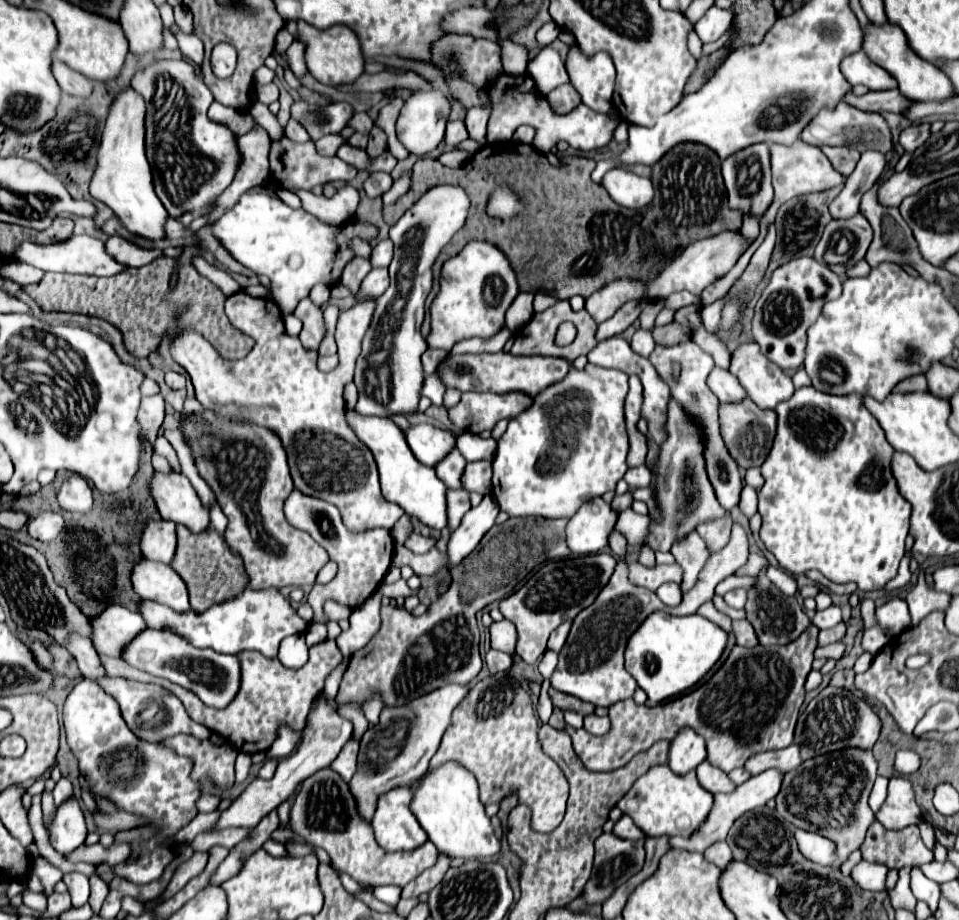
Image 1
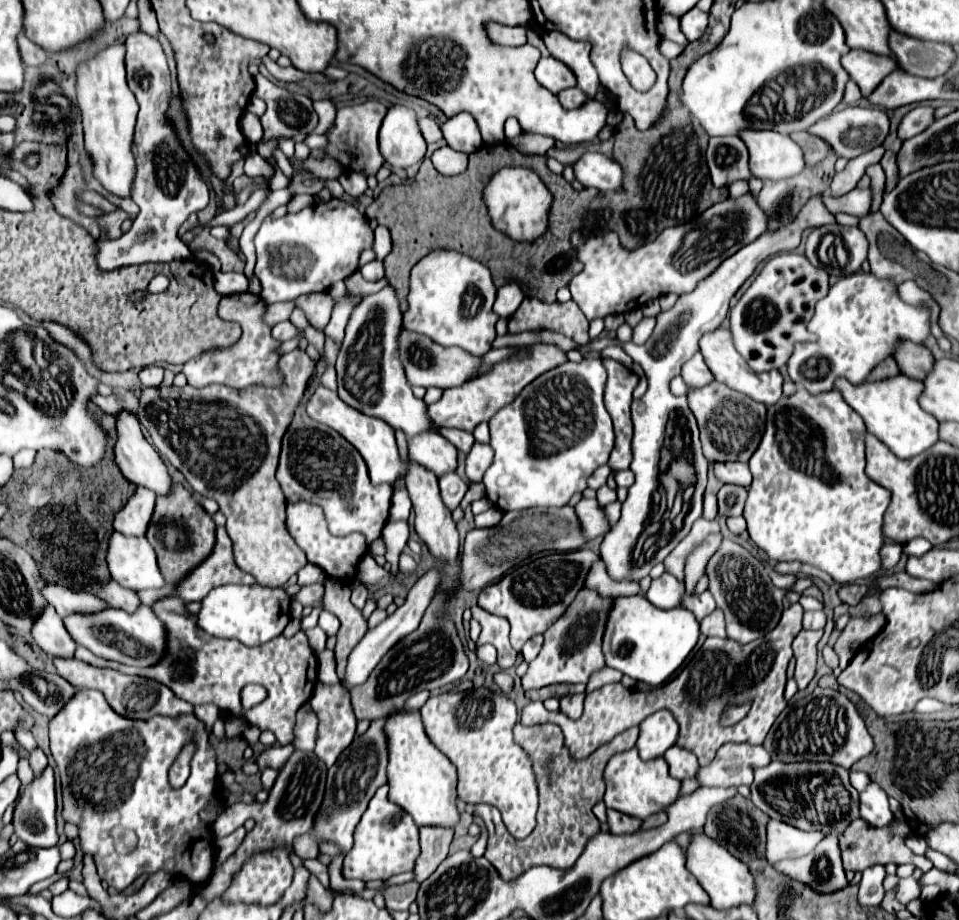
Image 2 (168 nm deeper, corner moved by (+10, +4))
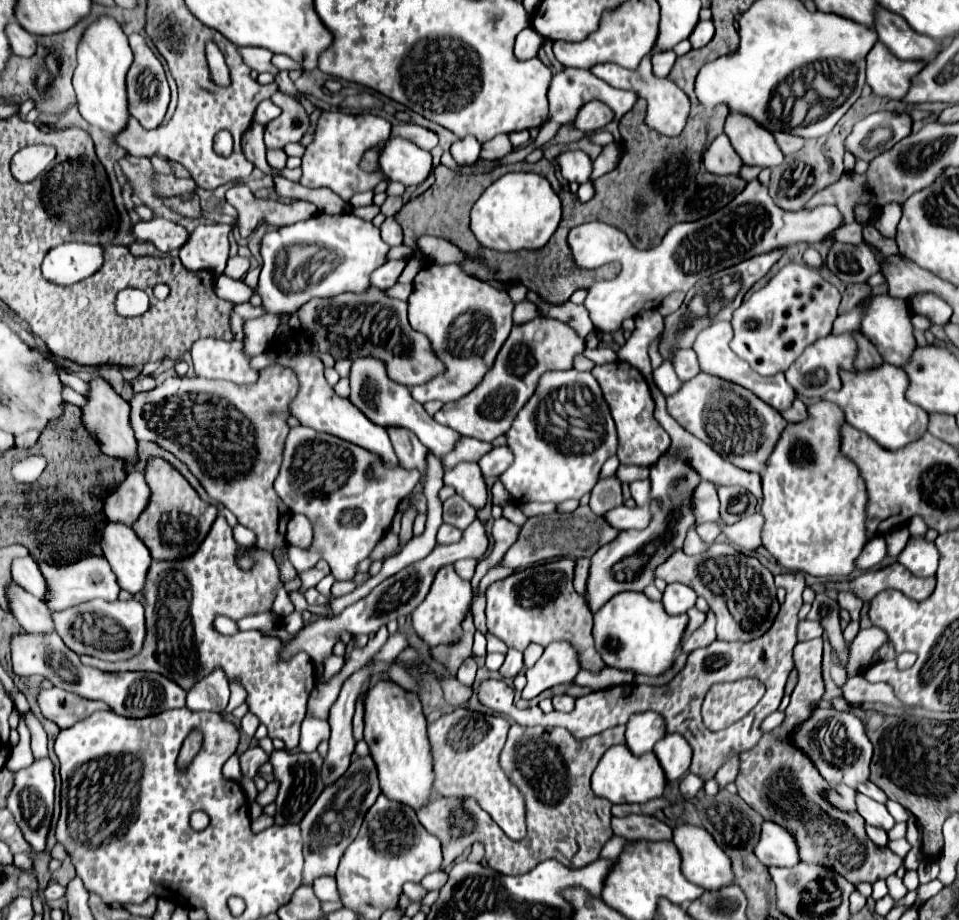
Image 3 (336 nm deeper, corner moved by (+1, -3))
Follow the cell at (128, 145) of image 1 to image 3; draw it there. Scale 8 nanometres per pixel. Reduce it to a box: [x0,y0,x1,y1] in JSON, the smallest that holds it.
[73,16,133,138]

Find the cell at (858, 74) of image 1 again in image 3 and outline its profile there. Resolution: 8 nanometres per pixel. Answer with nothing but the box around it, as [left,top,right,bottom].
[867,42,923,100]

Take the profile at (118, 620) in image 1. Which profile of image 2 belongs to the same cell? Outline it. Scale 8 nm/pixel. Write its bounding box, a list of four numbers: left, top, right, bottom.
[42,583,108,617]

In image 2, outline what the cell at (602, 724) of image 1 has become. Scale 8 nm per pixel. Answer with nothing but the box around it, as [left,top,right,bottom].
[560,693,584,719]

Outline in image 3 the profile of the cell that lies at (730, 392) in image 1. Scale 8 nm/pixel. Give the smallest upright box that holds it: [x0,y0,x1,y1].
[673,350,701,382]

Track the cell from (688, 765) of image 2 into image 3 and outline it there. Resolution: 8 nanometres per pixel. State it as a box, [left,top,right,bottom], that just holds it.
[655,734,693,782]

